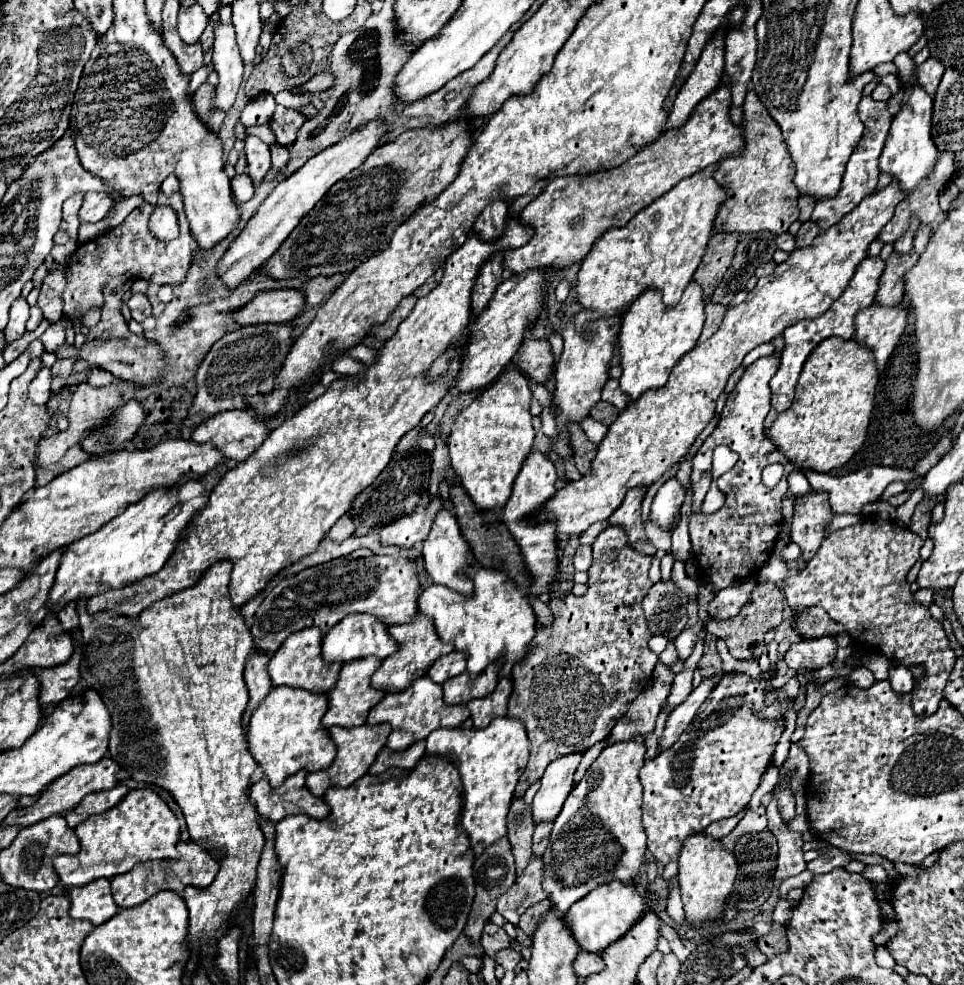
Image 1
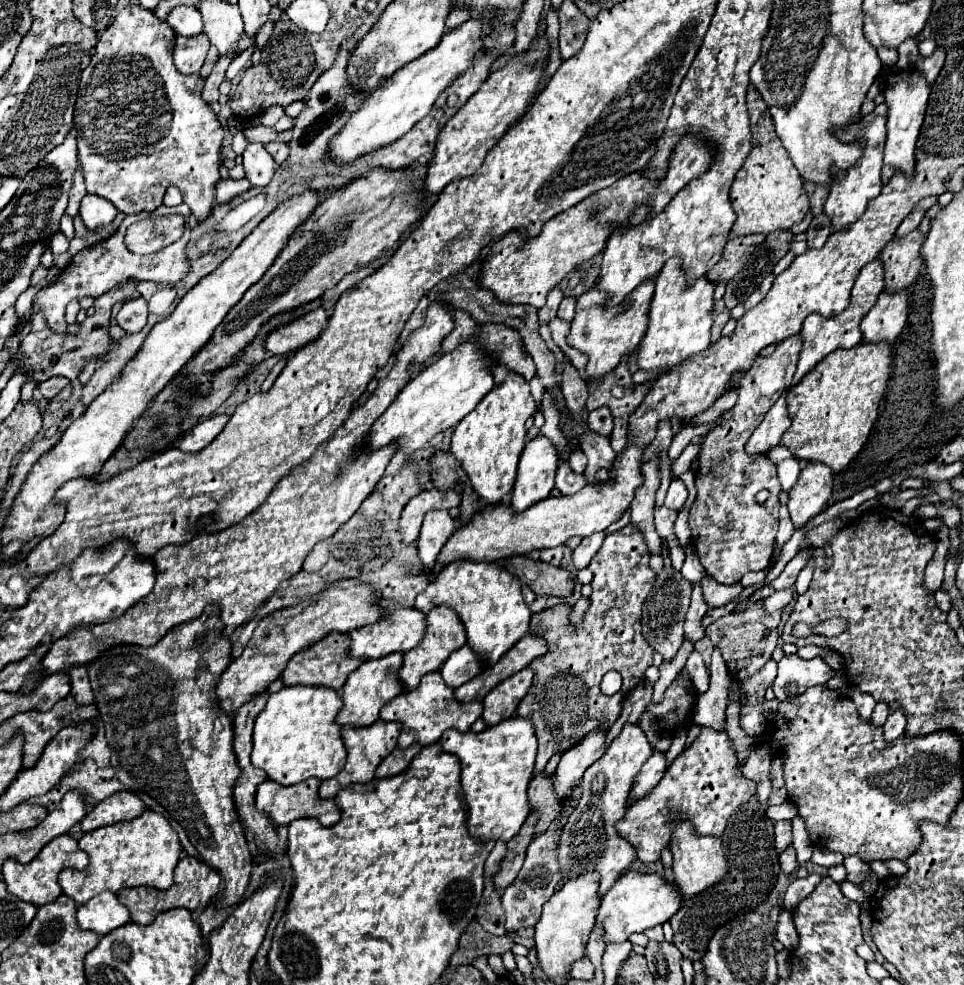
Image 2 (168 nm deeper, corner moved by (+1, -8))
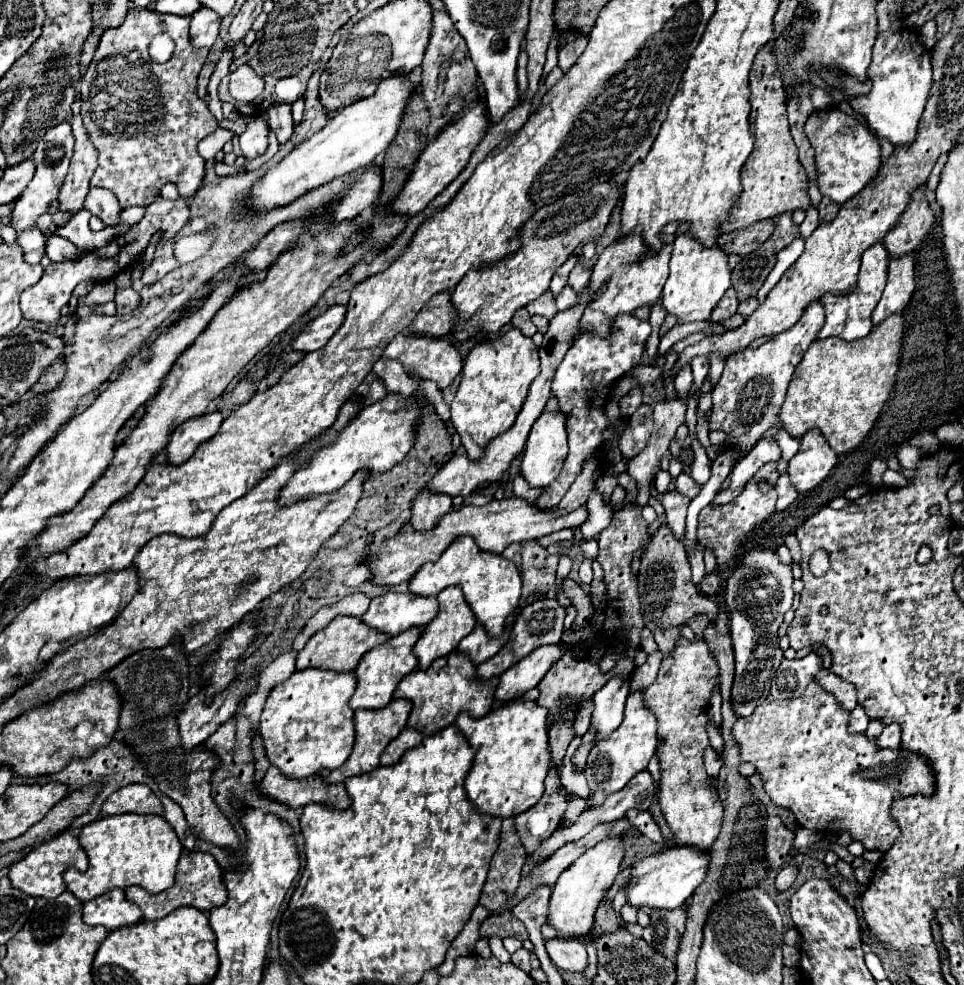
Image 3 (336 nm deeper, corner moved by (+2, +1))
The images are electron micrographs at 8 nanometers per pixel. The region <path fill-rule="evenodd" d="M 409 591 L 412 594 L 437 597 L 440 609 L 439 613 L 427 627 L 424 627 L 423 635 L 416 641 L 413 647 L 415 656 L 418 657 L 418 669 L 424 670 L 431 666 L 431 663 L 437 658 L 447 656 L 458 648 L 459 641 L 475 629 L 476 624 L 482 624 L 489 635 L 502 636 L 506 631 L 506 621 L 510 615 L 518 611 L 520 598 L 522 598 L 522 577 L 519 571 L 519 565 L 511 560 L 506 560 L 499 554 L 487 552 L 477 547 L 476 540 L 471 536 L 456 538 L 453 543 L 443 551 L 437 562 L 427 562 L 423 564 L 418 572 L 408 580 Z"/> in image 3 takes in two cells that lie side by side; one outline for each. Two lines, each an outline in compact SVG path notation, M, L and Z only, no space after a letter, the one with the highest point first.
M461 536L453 540L437 562L423 564L411 580L408 580L409 591L425 597L436 597L449 585L460 586L463 589L472 613L475 613L478 623L482 624L491 636L503 635L506 631L507 619L518 611L520 598L522 598L519 565L499 554L481 550L471 536Z
M449 585L436 597L440 605L439 613L427 624L427 627L424 627L423 635L413 647L415 656L418 657L418 669L420 670L429 668L437 658L442 658L442 656L447 656L447 654L454 652L458 648L459 641L471 634L476 624L478 624L475 613L472 613L468 599L465 598L463 589L460 586Z

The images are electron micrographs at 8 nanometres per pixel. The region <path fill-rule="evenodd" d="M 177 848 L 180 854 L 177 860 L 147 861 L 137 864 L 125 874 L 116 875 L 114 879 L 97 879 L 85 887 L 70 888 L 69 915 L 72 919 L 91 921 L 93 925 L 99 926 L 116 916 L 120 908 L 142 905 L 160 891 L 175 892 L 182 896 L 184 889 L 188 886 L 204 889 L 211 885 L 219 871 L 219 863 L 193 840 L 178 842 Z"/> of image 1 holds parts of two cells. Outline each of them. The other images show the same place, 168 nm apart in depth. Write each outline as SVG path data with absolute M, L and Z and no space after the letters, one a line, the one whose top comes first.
M193 840L178 842L178 851L180 858L177 860L156 860L137 864L131 871L116 875L110 879L111 890L115 903L119 908L131 908L136 905L142 905L160 891L175 892L182 896L185 888L193 886L196 889L204 889L213 883L219 871L219 863L210 857L210 854L204 852Z
M97 879L85 887L70 888L72 919L91 921L99 926L110 921L119 912L119 906L113 898L109 879Z

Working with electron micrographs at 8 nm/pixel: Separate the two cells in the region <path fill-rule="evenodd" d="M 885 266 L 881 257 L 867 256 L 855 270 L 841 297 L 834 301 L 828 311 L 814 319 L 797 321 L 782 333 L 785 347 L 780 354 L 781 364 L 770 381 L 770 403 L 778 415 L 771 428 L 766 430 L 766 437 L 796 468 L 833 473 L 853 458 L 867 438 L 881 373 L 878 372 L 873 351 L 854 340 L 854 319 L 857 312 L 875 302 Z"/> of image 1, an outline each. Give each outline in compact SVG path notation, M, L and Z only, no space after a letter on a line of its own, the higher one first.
M867 256L855 270L853 278L847 285L845 291L834 301L833 306L820 317L814 319L803 319L797 323L787 327L782 333L784 337L785 347L780 354L781 364L770 381L771 405L777 411L777 414L784 413L792 407L794 400L794 389L799 380L803 364L807 361L813 349L816 349L822 341L829 337L839 337L842 339L852 339L855 334L854 319L857 312L861 309L870 307L875 302L876 293L878 291L879 280L883 270L885 270L885 262L879 256Z
M833 336L825 339L813 349L803 364L803 370L794 389L792 407L777 415L771 428L766 430L766 437L776 444L778 452L785 454L796 468L811 468L819 473L833 473L836 468L847 464L853 458L854 453L862 447L867 438L880 374L873 351L861 346L854 338L845 340Z

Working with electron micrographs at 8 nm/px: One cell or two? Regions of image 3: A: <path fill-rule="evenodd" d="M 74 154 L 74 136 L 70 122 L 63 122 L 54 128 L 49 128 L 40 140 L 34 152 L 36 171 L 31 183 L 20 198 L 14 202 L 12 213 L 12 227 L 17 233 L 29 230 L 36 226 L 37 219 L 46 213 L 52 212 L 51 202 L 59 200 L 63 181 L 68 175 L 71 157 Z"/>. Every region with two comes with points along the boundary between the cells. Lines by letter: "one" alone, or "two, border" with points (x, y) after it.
A: one

